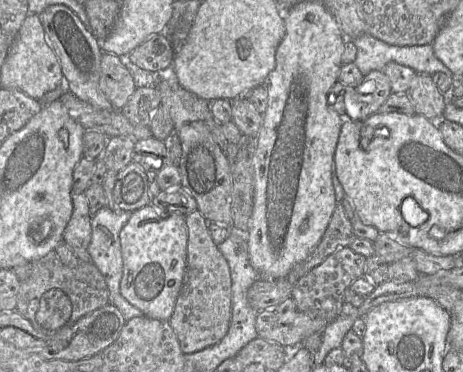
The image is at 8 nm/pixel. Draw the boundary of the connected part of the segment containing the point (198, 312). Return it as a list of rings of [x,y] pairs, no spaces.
[[[194,210],[185,219],[188,243],[187,264],[183,284],[169,324],[184,354],[192,354],[218,343],[228,332],[231,321],[230,268],[213,242],[209,222]]]

